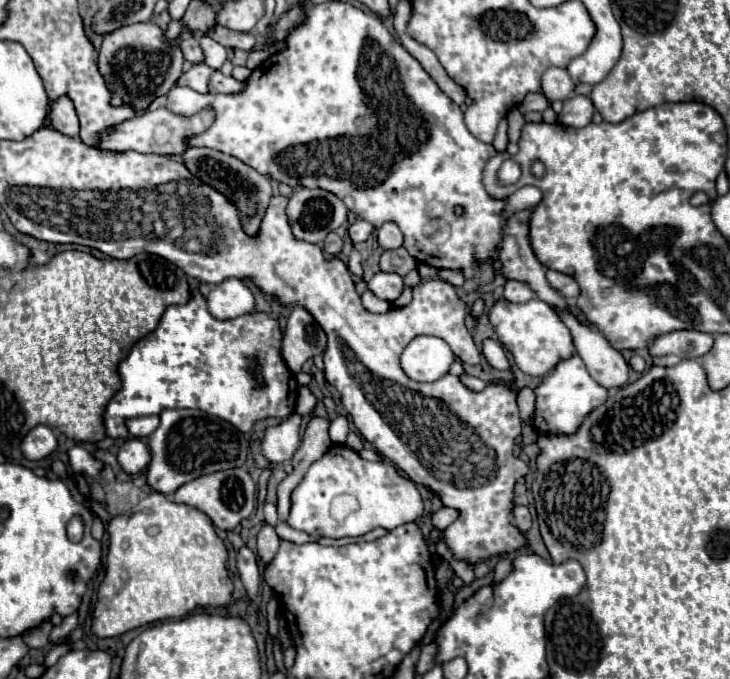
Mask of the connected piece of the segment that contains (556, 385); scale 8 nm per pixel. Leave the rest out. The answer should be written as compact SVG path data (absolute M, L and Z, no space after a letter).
M572 355L570 359L560 361L554 371L550 371L540 385L534 389L536 393L536 411L532 415L532 427L538 435L572 435L578 431L582 421L590 411L600 407L608 393L600 387L586 371L582 359Z

